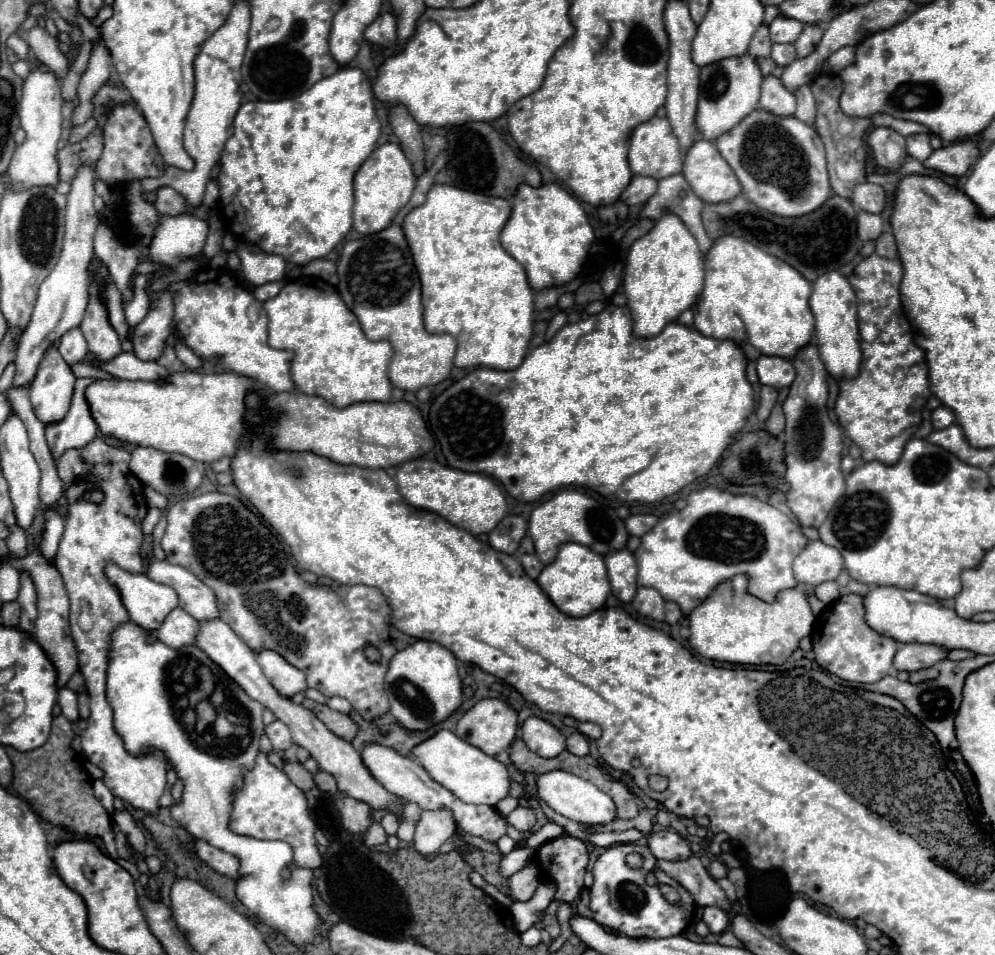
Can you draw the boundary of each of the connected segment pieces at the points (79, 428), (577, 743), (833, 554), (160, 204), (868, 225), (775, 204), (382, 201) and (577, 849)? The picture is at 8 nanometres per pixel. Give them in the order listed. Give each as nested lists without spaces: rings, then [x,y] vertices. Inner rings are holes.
[[[92,378],[76,380],[76,404],[70,406],[70,412],[64,420],[46,426],[46,440],[52,452],[52,458],[58,460],[70,448],[82,448],[96,438],[96,422],[90,416],[88,402],[84,400],[84,388]]]
[[[574,732],[566,742],[568,742],[568,752],[572,752],[576,756],[588,754],[588,738],[582,732]]]
[[[822,540],[810,542],[794,560],[794,576],[800,586],[818,586],[826,580],[836,580],[842,572],[842,556],[836,548]]]
[[[162,186],[156,190],[154,206],[160,214],[170,214],[170,216],[176,216],[176,212],[184,212],[184,208],[186,208],[184,198],[168,186]]]
[[[858,212],[858,236],[860,240],[876,240],[882,234],[884,222],[878,214],[870,212]]]
[[[754,110],[736,128],[732,128],[732,132],[726,132],[724,136],[720,136],[720,140],[716,140],[716,148],[734,170],[742,186],[742,196],[748,202],[756,204],[758,208],[768,210],[770,214],[786,216],[786,218],[804,216],[818,210],[830,196],[824,144],[812,126],[804,124],[794,116],[782,118],[782,116],[772,116],[770,112],[764,112],[764,110]]]
[[[398,144],[378,146],[354,176],[354,230],[366,236],[366,234],[376,234],[386,226],[390,226],[398,210],[408,204],[414,186],[416,186],[416,176],[402,148]]]
[[[560,836],[556,840],[544,842],[540,846],[540,870],[542,880],[554,880],[558,884],[554,900],[558,902],[574,902],[584,888],[584,872],[588,866],[588,850],[586,844],[574,836]]]

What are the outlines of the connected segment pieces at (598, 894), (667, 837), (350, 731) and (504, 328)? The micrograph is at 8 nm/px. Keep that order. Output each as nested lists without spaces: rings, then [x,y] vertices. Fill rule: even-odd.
[[[618,844],[608,848],[594,864],[592,868],[594,874],[594,884],[590,888],[590,910],[592,918],[608,928],[614,928],[618,932],[624,932],[628,936],[636,938],[668,938],[668,936],[678,936],[684,932],[684,928],[690,924],[692,914],[694,914],[694,900],[692,896],[670,876],[666,876],[664,870],[656,866],[656,858],[650,854],[650,850],[644,844]],[[630,852],[640,852],[644,856],[644,864],[638,870],[632,870],[626,864],[626,856]],[[654,870],[656,878],[660,884],[670,884],[672,888],[678,890],[680,902],[670,904],[662,894],[658,886],[648,886],[646,884],[646,874]]]
[[[660,830],[648,834],[648,848],[658,860],[686,860],[692,856],[692,850],[688,846],[688,840],[682,838],[678,832],[672,830]]]
[[[304,698],[302,706],[308,708],[318,720],[322,720],[324,726],[326,726],[330,732],[334,732],[336,736],[340,736],[340,738],[344,738],[344,740],[352,740],[352,736],[356,736],[358,726],[352,722],[350,716],[344,716],[344,714],[340,714],[340,712],[332,712],[328,706],[316,704],[316,702],[308,700],[308,698]]]
[[[434,184],[426,202],[414,208],[402,222],[422,282],[424,326],[428,332],[446,332],[456,338],[458,348],[454,366],[458,368],[486,366],[494,370],[512,370],[518,368],[526,356],[534,326],[534,292],[528,286],[522,264],[500,244],[500,232],[510,210],[510,202],[504,198],[476,194],[448,184]]]

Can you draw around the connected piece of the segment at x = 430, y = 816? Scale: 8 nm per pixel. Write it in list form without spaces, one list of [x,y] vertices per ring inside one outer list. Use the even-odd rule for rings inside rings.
[[[448,810],[422,812],[414,832],[414,850],[422,856],[434,854],[448,838],[456,834],[456,824]]]

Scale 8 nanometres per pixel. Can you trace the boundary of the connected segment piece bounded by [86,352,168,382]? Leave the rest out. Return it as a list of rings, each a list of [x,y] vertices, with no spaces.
[[[92,352],[86,354],[86,362],[108,372],[110,376],[122,378],[122,380],[164,380],[168,378],[168,370],[164,366],[160,366],[158,362],[144,362],[144,360],[136,360],[134,354],[130,352],[120,352],[116,358],[108,360],[108,362],[98,362],[96,356]]]

